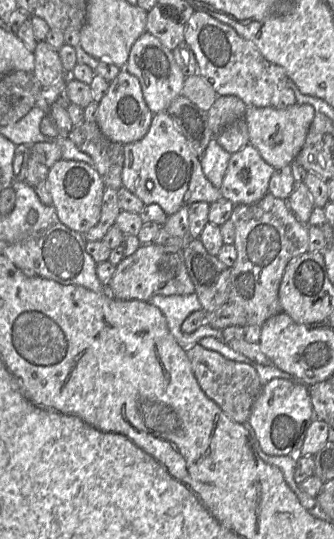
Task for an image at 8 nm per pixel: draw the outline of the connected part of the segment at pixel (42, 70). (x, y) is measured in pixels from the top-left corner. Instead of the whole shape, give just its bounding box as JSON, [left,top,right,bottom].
[33,40,65,88]

